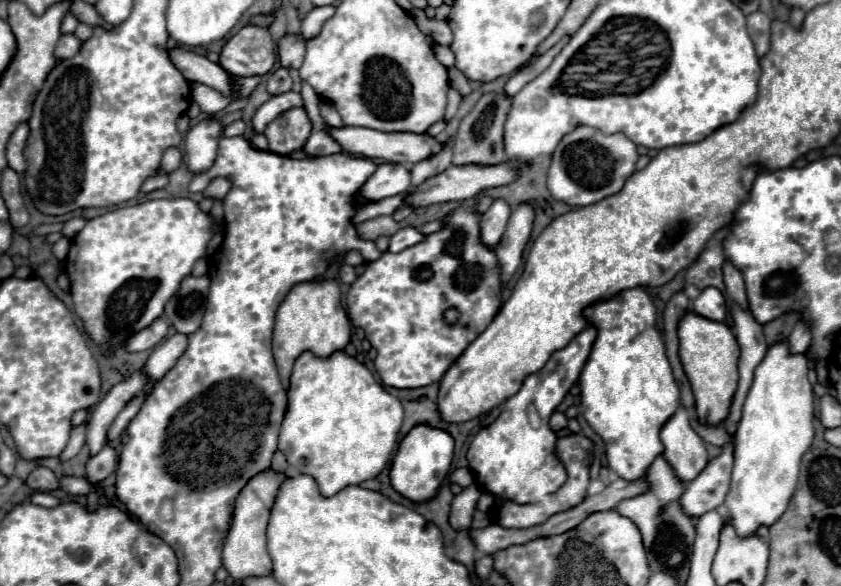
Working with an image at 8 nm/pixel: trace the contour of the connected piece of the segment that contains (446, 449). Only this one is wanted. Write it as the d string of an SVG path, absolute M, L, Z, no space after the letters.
M415 424L401 440L397 454L393 458L393 466L391 466L393 488L413 502L425 502L433 498L443 478L449 472L449 466L453 460L453 448L455 448L455 442L449 432L441 428L433 428L429 424Z

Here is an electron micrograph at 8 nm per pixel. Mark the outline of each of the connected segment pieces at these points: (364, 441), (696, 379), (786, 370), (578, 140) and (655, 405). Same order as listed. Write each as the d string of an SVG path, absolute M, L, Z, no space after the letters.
M303 352L291 374L289 410L281 424L279 450L297 472L307 472L315 478L321 496L333 496L345 486L361 484L381 474L397 444L401 422L403 406L379 382L375 382L375 376L361 362L345 352L335 352L329 358L317 358L311 352Z
M685 312L679 320L679 358L695 394L695 414L703 424L721 426L727 418L731 396L737 388L739 344L725 322L707 320L695 312Z
M785 342L771 346L765 360L755 370L755 380L743 404L743 416L735 432L735 468L723 510L727 522L741 538L753 536L759 526L773 526L783 516L797 486L799 460L813 442L813 386L807 380L807 358L787 356L783 344Z
M579 126L559 142L551 158L547 188L559 202L565 202L569 206L589 206L617 194L623 188L625 180L635 172L637 158L637 146L627 136L605 136L595 128Z
M639 286L639 288L635 288L635 290L623 290L623 292L619 292L619 296L613 296L613 298L607 300L607 302L597 302L597 304L589 306L589 308L585 310L585 316L599 328L599 336L597 336L597 340L595 340L595 344L593 344L591 356L589 356L589 360L587 360L587 364L585 364L583 372L581 372L581 378L579 378L579 386L581 386L581 412L583 412L585 420L589 422L589 426L591 426L591 428L601 436L601 440L605 442L605 448L607 448L607 450L605 450L605 454L607 454L607 466L609 466L619 478L623 478L623 480L639 480L639 478L645 476L645 472L649 470L649 466L653 464L653 460L663 454L665 448L663 448L663 442L659 440L659 432L661 432L663 424L665 424L665 422L675 414L675 410L681 406L681 404L679 404L679 386L675 384L675 378L673 378L669 360L667 360L667 356L665 356L665 344L663 344L663 340L661 340L661 336L659 336L659 332L657 332L657 328L655 328L655 306L653 306L649 294Z

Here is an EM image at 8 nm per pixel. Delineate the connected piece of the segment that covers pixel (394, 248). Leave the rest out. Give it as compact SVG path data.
M407 226L403 230L399 230L395 236L391 236L391 244L389 244L389 252L401 252L409 246L415 246L419 242L423 242L427 236L413 226Z

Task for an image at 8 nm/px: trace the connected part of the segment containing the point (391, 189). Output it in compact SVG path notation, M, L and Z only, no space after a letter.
M379 164L377 172L359 192L359 204L377 202L407 192L411 186L411 170L405 164Z

